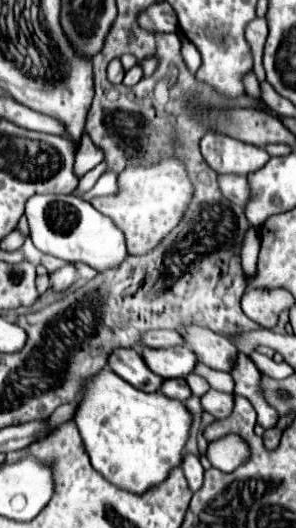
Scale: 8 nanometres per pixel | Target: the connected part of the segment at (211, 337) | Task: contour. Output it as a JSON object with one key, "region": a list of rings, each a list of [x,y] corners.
{"region":[[[185,328],[187,346],[199,356],[199,362],[221,372],[231,372],[239,354],[235,342],[207,328]]]}

